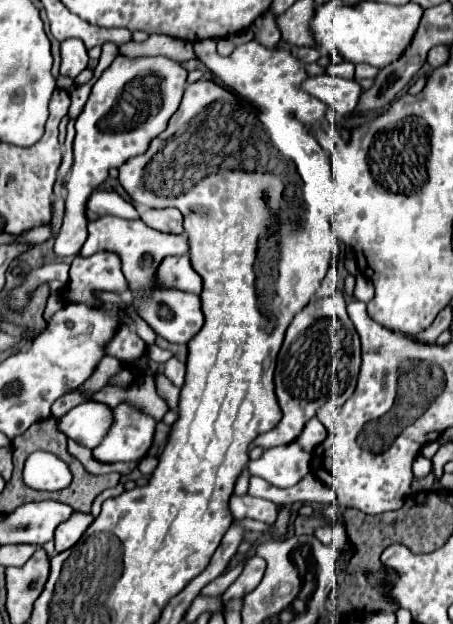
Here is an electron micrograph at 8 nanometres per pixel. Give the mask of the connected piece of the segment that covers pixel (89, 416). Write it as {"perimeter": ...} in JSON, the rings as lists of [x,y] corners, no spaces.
{"perimeter":[[[89,400],[57,418],[57,428],[67,438],[87,448],[95,448],[101,442],[101,436],[105,436],[105,432],[109,430],[109,412],[109,406]]]}

